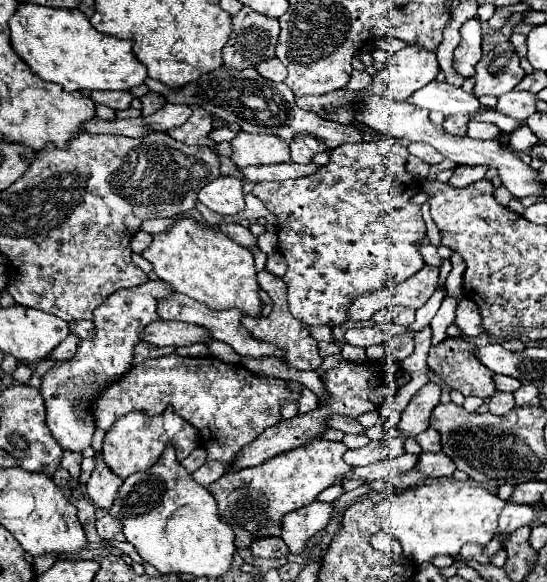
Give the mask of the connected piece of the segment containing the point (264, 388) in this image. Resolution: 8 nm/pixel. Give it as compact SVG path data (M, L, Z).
M169 354L133 366L129 372L125 372L125 376L117 378L111 386L105 388L105 392L91 400L91 414L95 418L95 426L107 432L127 412L161 416L167 408L173 408L177 416L181 416L199 430L203 448L207 450L207 462L221 462L225 470L229 470L245 444L253 442L259 434L265 432L265 428L281 422L281 406L285 402L297 402L299 398L301 392L291 390L285 380L259 378L241 364L227 364L217 358L183 358L179 354Z

